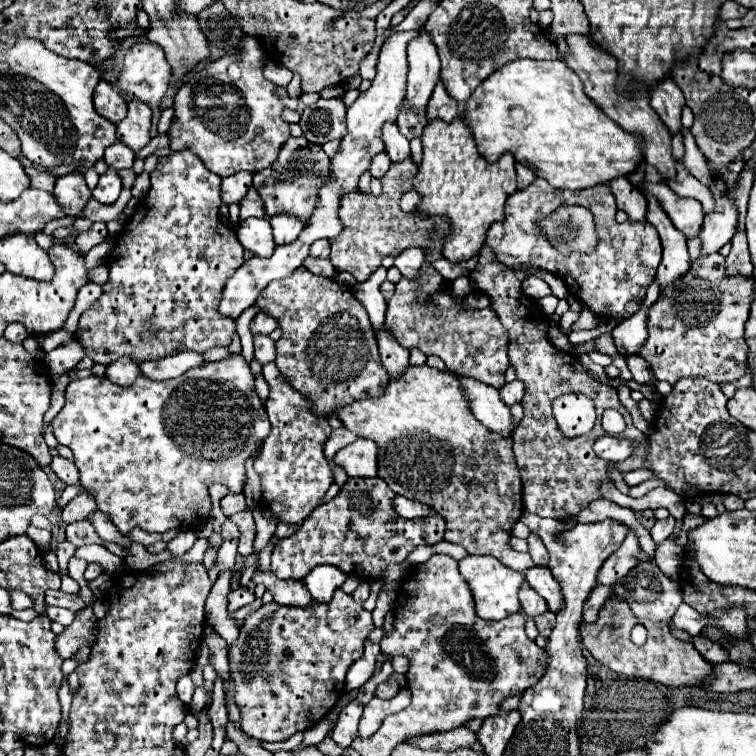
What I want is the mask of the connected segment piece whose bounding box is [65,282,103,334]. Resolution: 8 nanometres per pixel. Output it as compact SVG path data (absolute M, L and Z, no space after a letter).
M95 282L85 284L85 286L79 290L79 296L77 296L75 308L71 310L71 314L69 314L69 318L67 318L65 330L69 330L71 334L75 334L79 316L81 316L81 314L83 314L87 308L91 308L91 304L95 304L95 302L99 300L99 296L101 296L101 294L103 294L103 288L101 288L99 284L95 284Z

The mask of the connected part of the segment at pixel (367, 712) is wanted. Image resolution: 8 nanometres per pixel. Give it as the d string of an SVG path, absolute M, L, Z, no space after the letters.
M401 688L397 692L397 696L393 696L389 700L381 700L381 698L375 696L363 710L363 716L361 716L361 722L359 722L359 736L367 738L367 736L375 734L375 730L381 726L385 716L407 708L409 702L411 702L411 692L407 688Z

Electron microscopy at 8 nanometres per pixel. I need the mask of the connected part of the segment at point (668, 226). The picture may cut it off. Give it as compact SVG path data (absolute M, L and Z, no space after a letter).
M647 198L649 200L649 224L653 224L659 232L661 244L663 244L663 260L659 264L657 270L657 282L661 292L677 282L681 276L687 274L687 270L691 268L691 258L687 252L687 238L667 220L667 214L663 212L663 208L659 208L655 198Z

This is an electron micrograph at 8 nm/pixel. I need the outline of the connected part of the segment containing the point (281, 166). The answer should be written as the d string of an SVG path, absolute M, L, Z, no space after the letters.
M289 138L281 148L279 158L269 168L253 176L253 186L263 198L265 214L269 218L277 214L291 214L297 216L303 224L307 224L311 214L315 212L317 192L325 184L323 178L327 176L329 170L331 170L331 158L323 152L321 146L311 144L305 138Z

